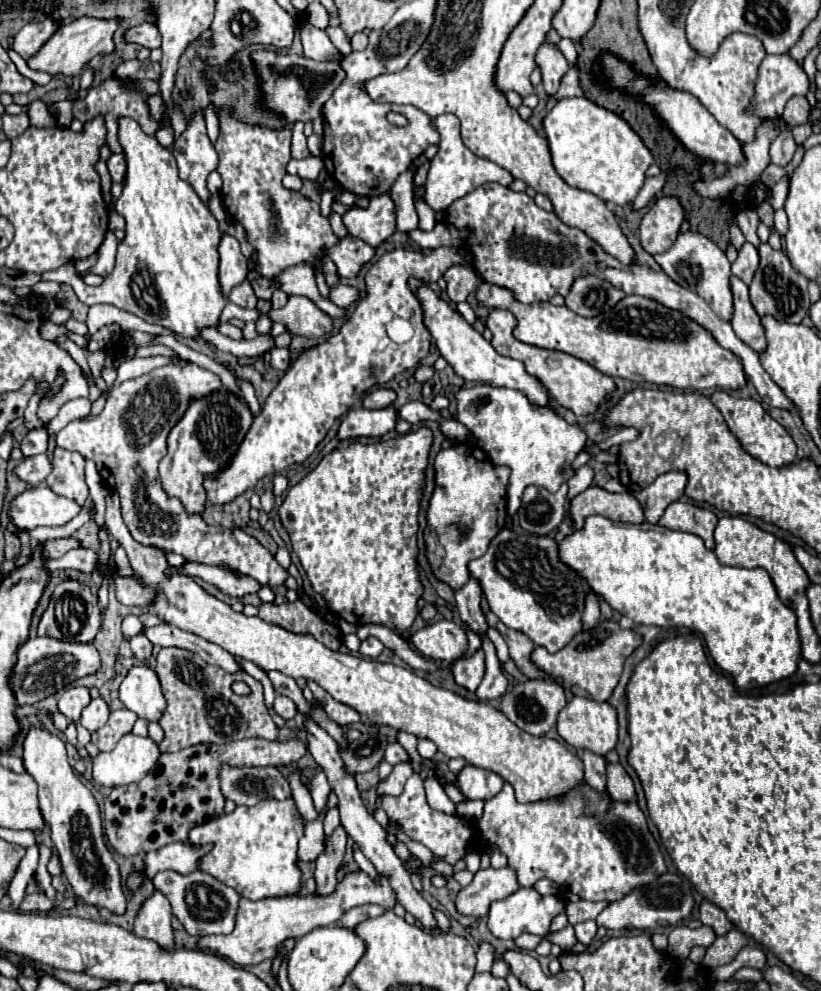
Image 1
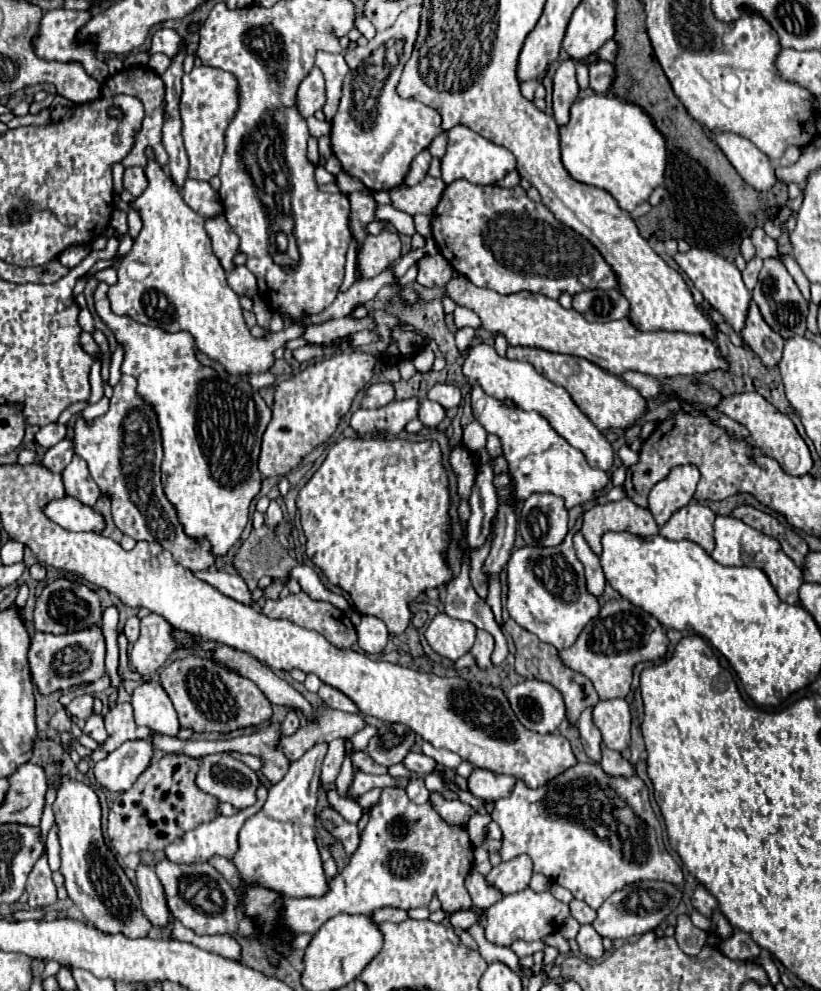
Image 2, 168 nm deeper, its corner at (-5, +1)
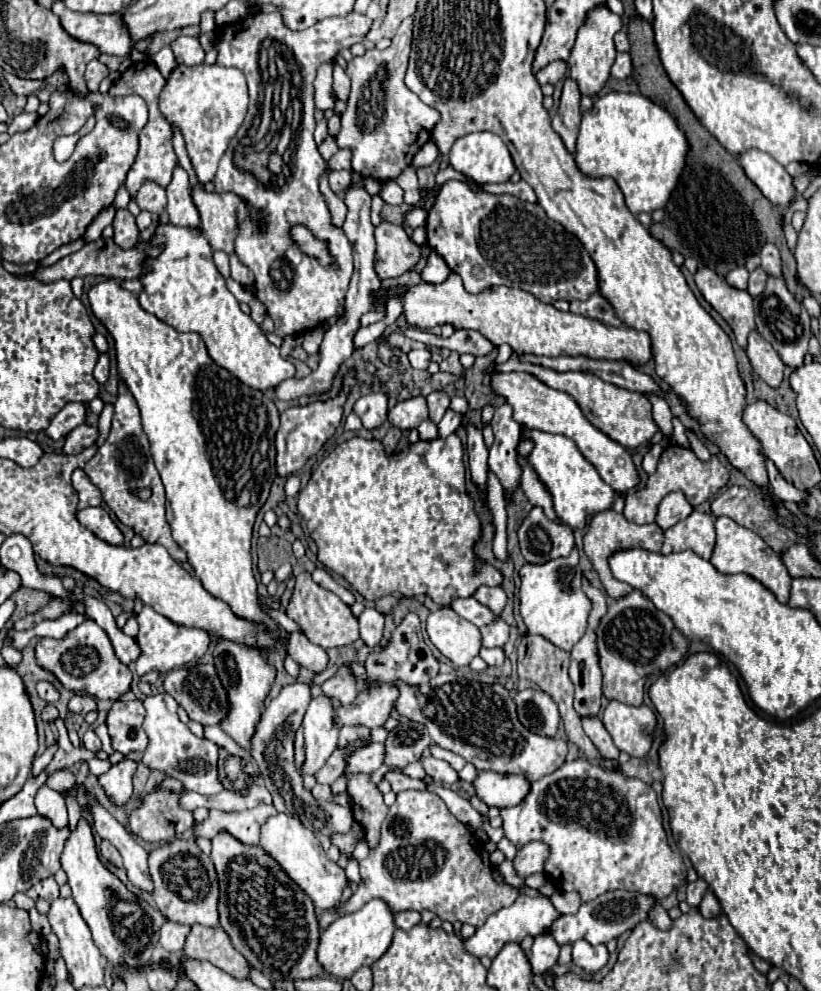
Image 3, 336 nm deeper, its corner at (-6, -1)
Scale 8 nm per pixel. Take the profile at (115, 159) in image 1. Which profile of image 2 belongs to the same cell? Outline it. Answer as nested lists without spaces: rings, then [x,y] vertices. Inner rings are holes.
[[[130,167],[124,173],[124,189],[130,191],[134,197],[140,197],[144,193],[144,185],[148,185],[148,179],[144,177],[142,167]]]

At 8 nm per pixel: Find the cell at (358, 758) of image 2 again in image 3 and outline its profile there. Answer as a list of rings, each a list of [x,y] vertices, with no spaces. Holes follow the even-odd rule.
[[[389,771],[385,775],[385,779],[391,783],[391,787],[393,787],[395,793],[405,791],[405,789],[421,789],[421,791],[425,789],[425,783],[421,779],[411,779],[411,777],[403,775],[401,771]]]

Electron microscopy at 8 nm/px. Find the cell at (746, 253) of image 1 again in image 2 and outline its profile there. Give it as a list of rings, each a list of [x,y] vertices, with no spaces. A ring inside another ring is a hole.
[[[754,257],[752,261],[748,261],[748,265],[746,265],[744,273],[742,273],[744,285],[748,287],[748,291],[752,291],[754,285],[758,283],[758,273],[760,273],[760,269],[762,269],[762,259],[760,259],[760,257]]]

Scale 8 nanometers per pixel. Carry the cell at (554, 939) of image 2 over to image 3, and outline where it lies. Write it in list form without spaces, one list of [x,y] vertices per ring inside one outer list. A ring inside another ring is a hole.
[[[551,933],[537,935],[537,939],[533,941],[531,955],[529,955],[529,963],[533,967],[533,973],[535,975],[547,973],[557,963],[557,957],[559,957],[559,945],[553,939],[553,935]]]

